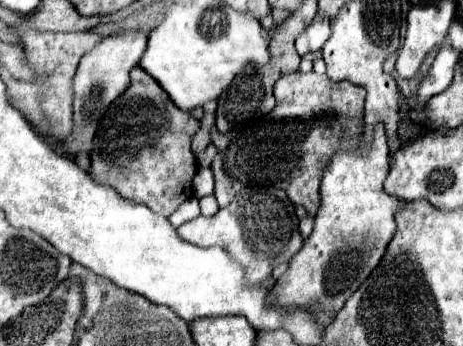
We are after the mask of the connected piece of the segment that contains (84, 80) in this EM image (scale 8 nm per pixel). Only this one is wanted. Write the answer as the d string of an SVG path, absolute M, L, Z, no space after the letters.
M125 29L117 35L105 37L89 53L83 55L77 75L73 79L73 89L75 89L73 123L75 125L73 125L71 139L67 139L63 145L69 155L77 155L81 149L91 153L91 139L95 135L95 129L103 113L107 111L107 107L129 87L129 71L143 57L143 51L147 49L147 37L149 33L143 29Z

